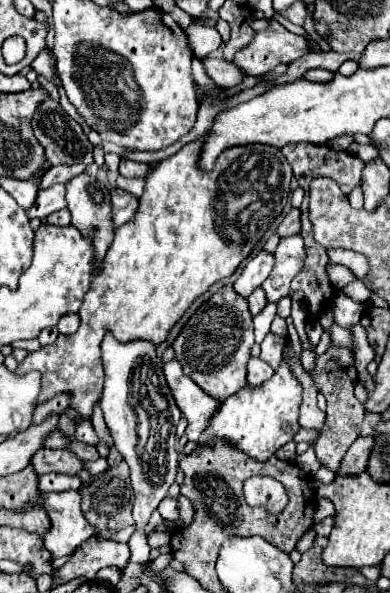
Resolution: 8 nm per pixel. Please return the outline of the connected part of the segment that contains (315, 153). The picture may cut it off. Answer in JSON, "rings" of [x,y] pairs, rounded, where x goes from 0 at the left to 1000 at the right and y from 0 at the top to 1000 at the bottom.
{"rings":[[[751,241],[731,245],[726,251],[731,268],[751,282],[751,295],[777,322],[787,322],[797,302],[818,295],[859,302],[885,329],[895,329],[895,322],[926,309],[936,275],[890,255],[854,255],[849,248],[792,241]]]}

